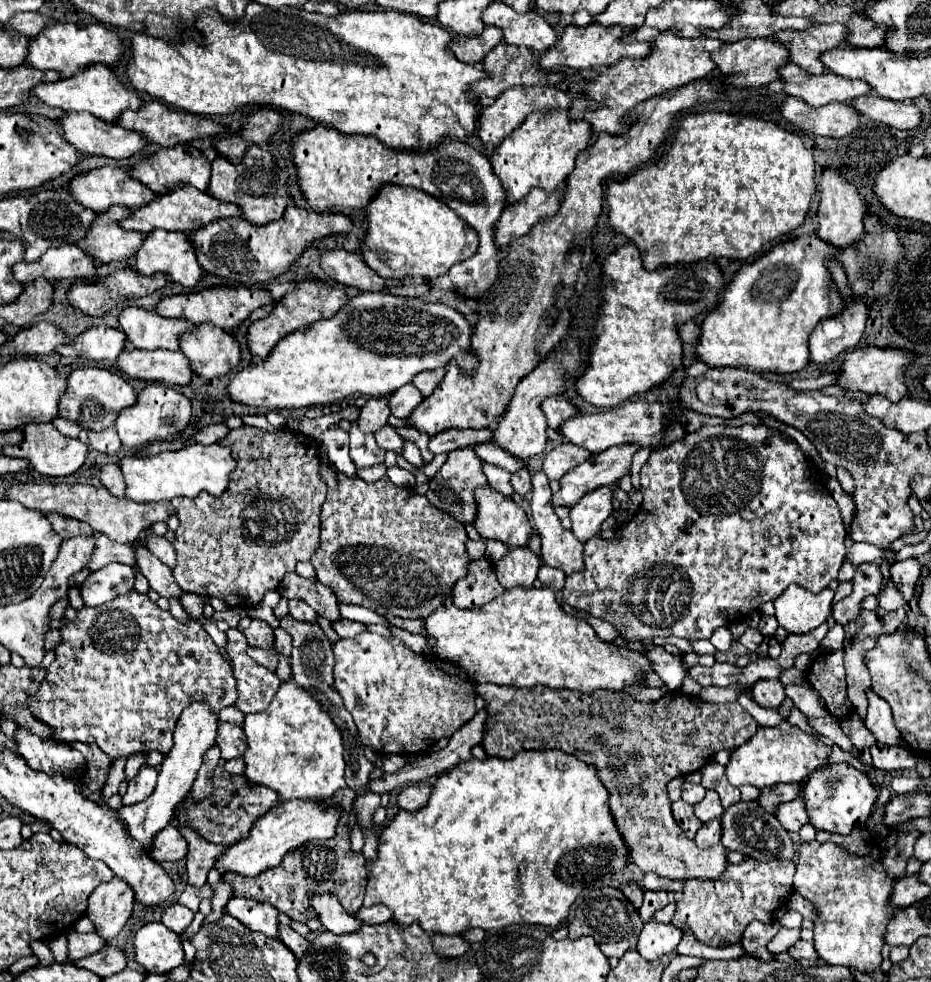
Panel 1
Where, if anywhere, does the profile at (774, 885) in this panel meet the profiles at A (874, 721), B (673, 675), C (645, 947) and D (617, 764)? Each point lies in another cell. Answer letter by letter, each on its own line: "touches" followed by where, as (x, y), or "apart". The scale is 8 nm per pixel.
A: apart
B: apart
C: touches (675, 926)
D: touches (708, 879)

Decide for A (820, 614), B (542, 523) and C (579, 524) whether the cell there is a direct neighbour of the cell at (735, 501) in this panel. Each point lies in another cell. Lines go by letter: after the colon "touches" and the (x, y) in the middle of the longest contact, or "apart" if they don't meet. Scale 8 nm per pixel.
A: touches (801, 587)
B: touches (583, 562)
C: touches (591, 537)

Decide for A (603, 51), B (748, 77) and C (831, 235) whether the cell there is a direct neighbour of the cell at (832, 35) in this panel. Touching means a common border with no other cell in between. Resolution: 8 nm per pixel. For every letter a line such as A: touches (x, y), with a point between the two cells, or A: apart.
A: apart
B: touches (783, 45)
C: apart

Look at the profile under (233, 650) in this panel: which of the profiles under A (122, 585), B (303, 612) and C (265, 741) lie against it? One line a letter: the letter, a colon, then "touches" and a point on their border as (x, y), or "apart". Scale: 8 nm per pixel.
A: apart
B: apart
C: touches (269, 704)

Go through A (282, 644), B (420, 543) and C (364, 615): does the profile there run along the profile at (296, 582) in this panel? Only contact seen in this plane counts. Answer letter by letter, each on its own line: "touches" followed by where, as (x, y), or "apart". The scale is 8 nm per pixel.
A: apart
B: touches (330, 588)
C: touches (339, 610)

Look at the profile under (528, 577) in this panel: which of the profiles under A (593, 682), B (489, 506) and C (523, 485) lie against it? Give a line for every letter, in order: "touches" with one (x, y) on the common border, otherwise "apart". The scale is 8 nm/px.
A: touches (519, 587)
B: touches (518, 547)
C: apart

